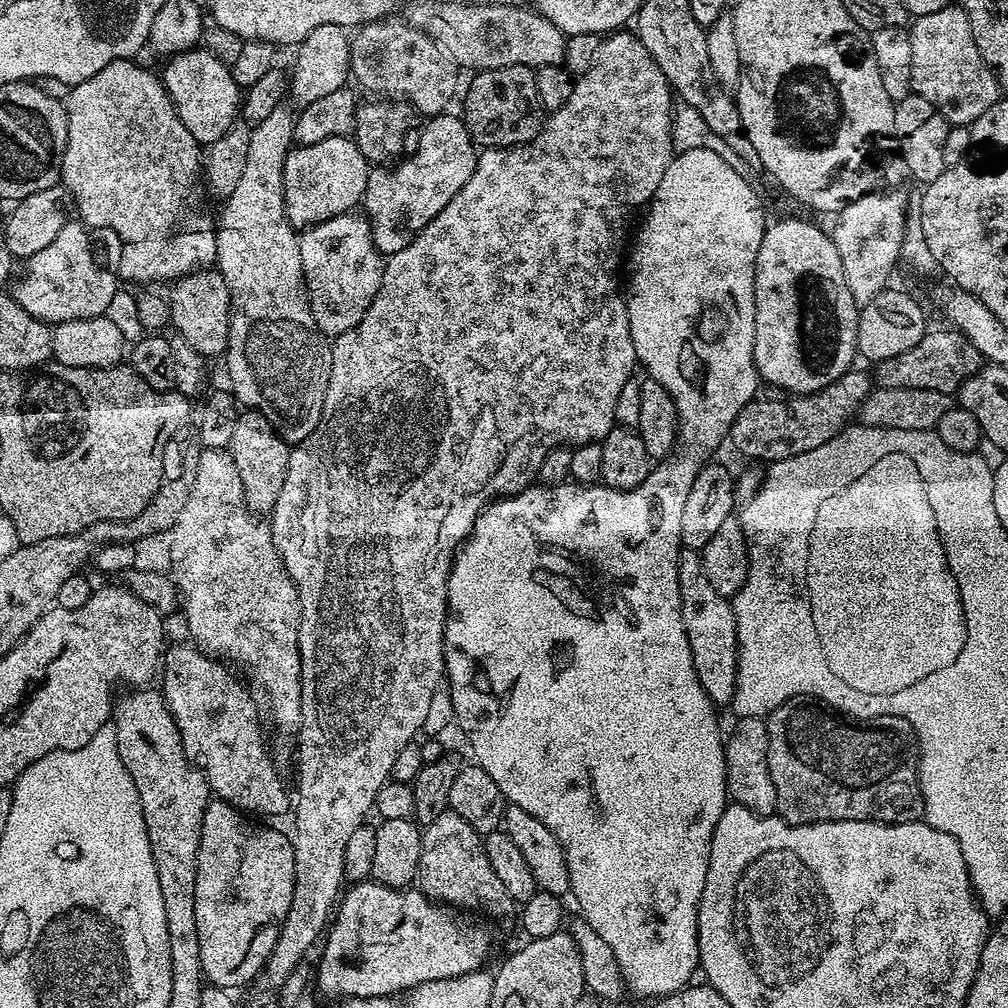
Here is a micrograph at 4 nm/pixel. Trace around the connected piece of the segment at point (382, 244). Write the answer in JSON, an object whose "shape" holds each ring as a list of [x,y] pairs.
{"shape":[[[437,114],[427,121],[428,125],[421,130],[420,137],[416,140],[416,149],[407,153],[408,160],[401,159],[395,166],[376,166],[369,171],[362,212],[372,227],[374,246],[385,257],[393,256],[398,250],[405,248],[440,213],[442,206],[446,206],[446,202],[450,202],[450,198],[458,194],[470,174],[474,174],[478,155],[474,137],[469,134],[468,125],[463,119],[448,115]]]}

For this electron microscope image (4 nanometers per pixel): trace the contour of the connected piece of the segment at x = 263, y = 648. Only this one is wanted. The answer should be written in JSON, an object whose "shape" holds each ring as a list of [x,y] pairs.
{"shape":[[[204,448],[201,451],[198,470],[190,482],[190,499],[186,501],[182,514],[178,514],[178,522],[174,522],[167,542],[172,559],[171,571],[182,597],[183,615],[188,615],[191,639],[213,657],[227,658],[237,669],[248,671],[247,679],[260,687],[259,695],[262,700],[264,695],[272,724],[276,727],[276,741],[271,741],[271,751],[277,761],[291,761],[294,748],[288,745],[288,736],[295,737],[299,733],[302,718],[300,599],[274,546],[269,521],[246,506],[242,478],[238,478],[238,466],[234,466],[231,452],[221,448]]]}

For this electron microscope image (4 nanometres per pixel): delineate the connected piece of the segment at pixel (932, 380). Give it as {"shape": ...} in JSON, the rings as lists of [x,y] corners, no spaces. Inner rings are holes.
{"shape":[[[957,330],[949,331],[925,331],[918,346],[910,346],[910,350],[902,350],[902,354],[894,354],[894,358],[879,361],[875,365],[875,383],[881,388],[913,388],[955,393],[964,379],[976,371],[978,364],[977,361],[972,361],[974,351],[967,337]]]}

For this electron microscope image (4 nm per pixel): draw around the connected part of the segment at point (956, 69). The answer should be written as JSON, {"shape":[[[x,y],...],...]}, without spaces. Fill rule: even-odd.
{"shape":[[[949,6],[942,10],[934,10],[934,14],[922,14],[911,21],[907,29],[910,38],[911,61],[910,82],[913,93],[934,105],[952,126],[970,126],[990,106],[994,106],[1002,98],[1000,83],[996,81],[996,73],[982,58],[978,46],[974,42],[974,34],[970,26],[970,18],[966,10],[959,6]]]}

